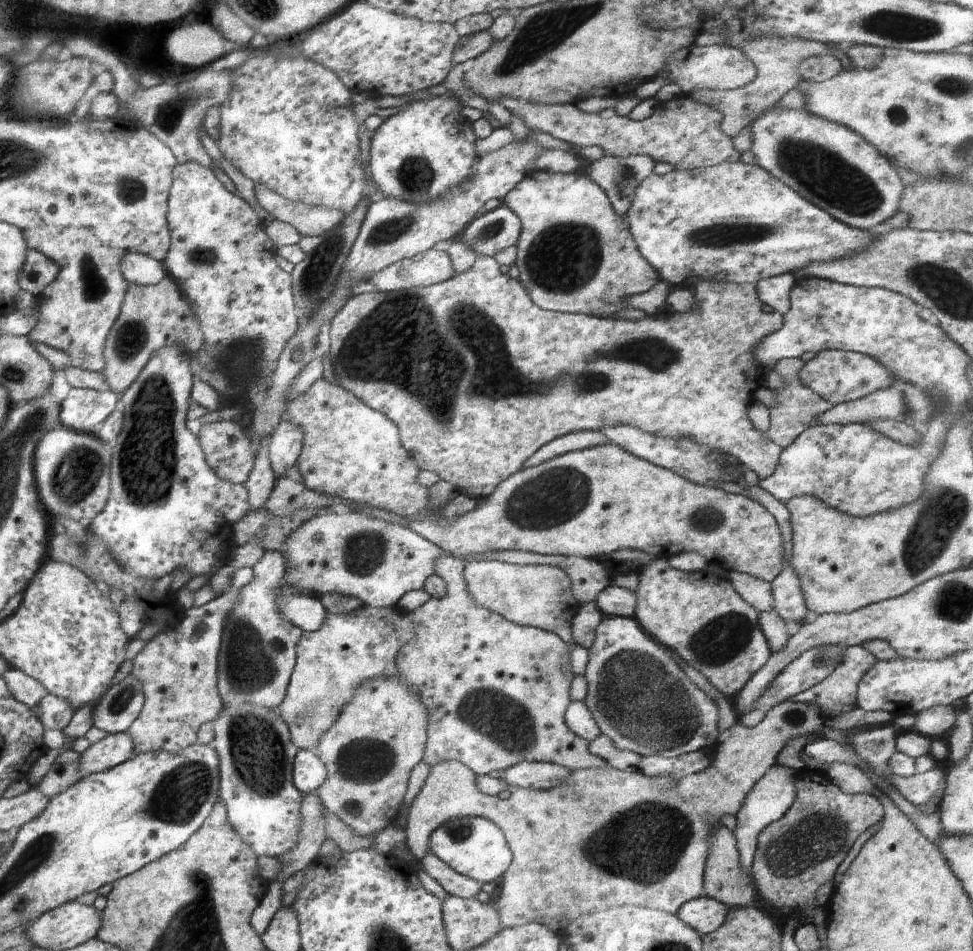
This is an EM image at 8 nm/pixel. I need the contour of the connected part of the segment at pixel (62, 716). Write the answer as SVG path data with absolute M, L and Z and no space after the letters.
M46 693L43 699L32 708L37 719L45 726L46 729L61 731L74 714L68 701L61 697Z

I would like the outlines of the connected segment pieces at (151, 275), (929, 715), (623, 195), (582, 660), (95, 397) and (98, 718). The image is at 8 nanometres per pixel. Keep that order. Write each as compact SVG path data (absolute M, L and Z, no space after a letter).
M126 253L122 258L121 273L134 285L155 285L168 274L163 263L142 253Z
M936 705L920 714L915 714L914 730L933 738L948 739L955 726L955 708Z
M605 155L592 163L587 162L583 173L606 191L616 215L624 217L637 189L636 185L653 173L655 163L646 155Z
M603 616L595 630L594 643L589 649L582 647L575 642L568 643L570 650L570 665L574 676L584 675L587 682L587 695L584 703L592 711L593 717L600 727L600 732L607 736L618 748L629 750L644 757L648 755L660 755L664 758L681 757L697 751L706 750L716 745L716 740L720 736L718 733L718 707L696 684L692 683L682 669L670 657L662 644L648 635L641 625L633 617L606 617Z
M72 387L62 400L60 424L94 435L113 413L118 397L110 390Z
M134 673L112 685L92 712L92 725L108 735L124 733L141 714L145 694L143 684Z

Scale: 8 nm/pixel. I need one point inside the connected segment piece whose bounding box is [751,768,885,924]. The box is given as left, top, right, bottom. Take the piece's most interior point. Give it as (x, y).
(802, 850)

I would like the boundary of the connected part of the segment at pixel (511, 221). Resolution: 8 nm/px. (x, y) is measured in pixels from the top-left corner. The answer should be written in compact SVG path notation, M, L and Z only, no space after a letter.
M504 204L495 209L478 216L472 224L468 225L456 240L464 243L469 249L475 252L476 256L494 257L497 252L516 245L521 236L521 219Z

